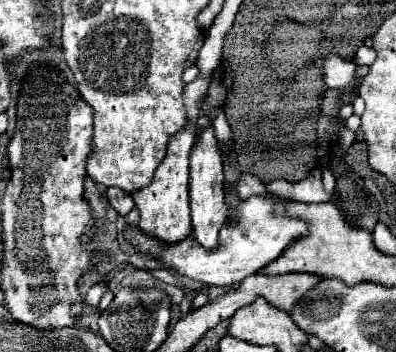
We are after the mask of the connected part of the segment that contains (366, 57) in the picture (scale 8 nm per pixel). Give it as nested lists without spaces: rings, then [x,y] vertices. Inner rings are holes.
[[[362,45],[360,49],[358,49],[358,53],[356,53],[356,65],[372,65],[374,63],[374,59],[376,59],[376,53],[374,53],[374,49],[372,47],[366,47],[366,45]]]

